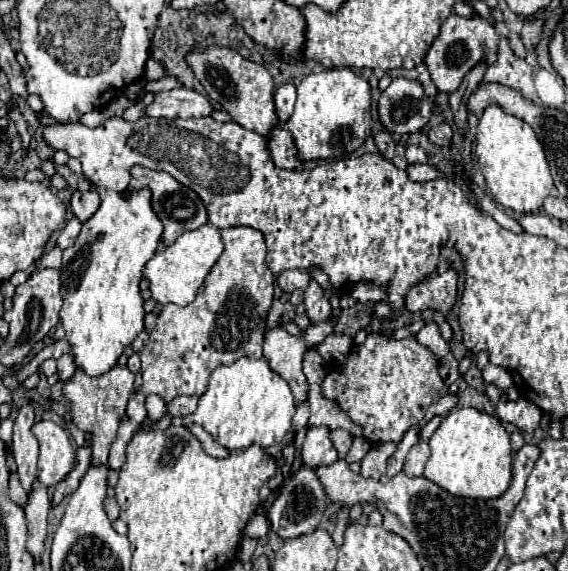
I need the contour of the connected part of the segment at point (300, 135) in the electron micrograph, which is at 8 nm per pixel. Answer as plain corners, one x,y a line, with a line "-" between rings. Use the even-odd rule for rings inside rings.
337,67
337,69
327,69
317,73
307,75
299,85
297,85
297,101
295,101
295,111
291,119
283,125
295,141
297,147
297,159
299,161
315,161
315,159
327,159
327,161
339,161
351,155
355,149
363,145
367,139
367,131
371,129
371,89
369,83
355,75
347,67

